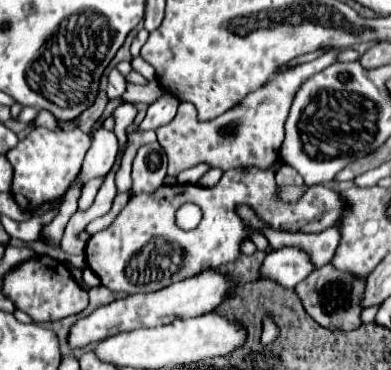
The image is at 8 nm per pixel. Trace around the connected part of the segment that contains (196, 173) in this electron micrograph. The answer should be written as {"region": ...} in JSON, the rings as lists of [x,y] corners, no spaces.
{"region":[[[203,163],[195,165],[195,167],[191,167],[179,175],[179,183],[193,183],[195,185],[209,169],[211,169],[211,165],[203,165]]]}

